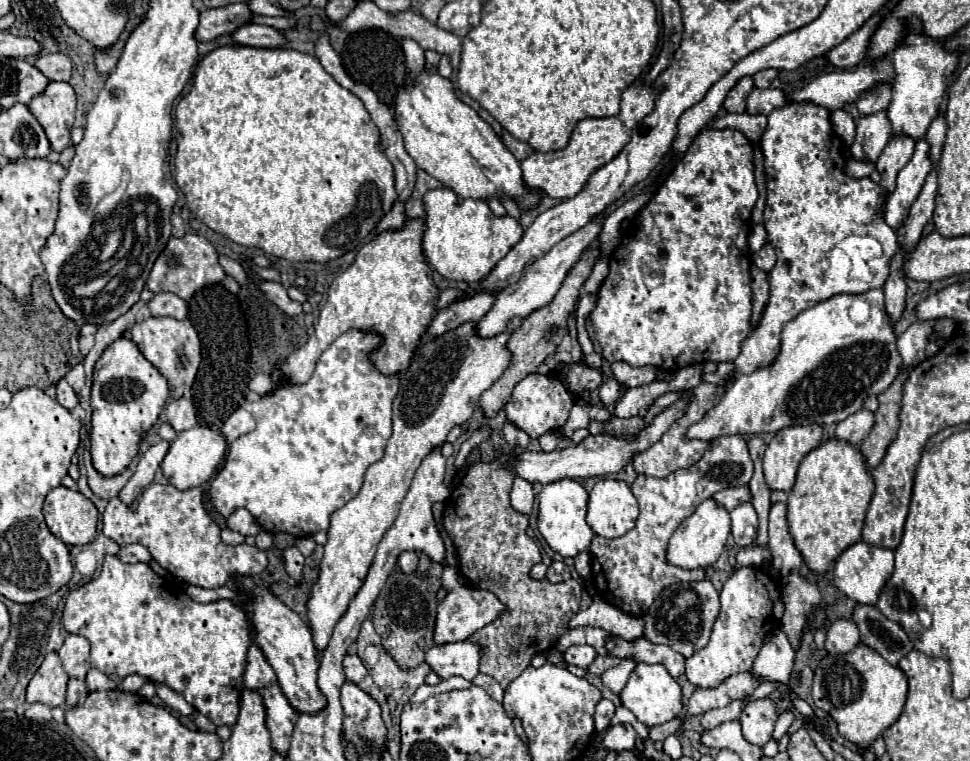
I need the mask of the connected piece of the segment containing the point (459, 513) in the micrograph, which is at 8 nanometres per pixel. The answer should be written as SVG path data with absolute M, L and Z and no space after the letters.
M500 461L478 463L468 469L446 501L444 527L458 547L460 573L466 577L466 585L496 593L508 607L500 619L488 623L468 639L484 647L480 673L492 675L500 687L506 689L530 665L532 655L550 649L566 631L566 623L580 609L582 587L574 579L556 585L546 579L530 579L528 571L540 563L542 557L536 543L526 535L528 517L518 515L510 507L514 479L498 463Z

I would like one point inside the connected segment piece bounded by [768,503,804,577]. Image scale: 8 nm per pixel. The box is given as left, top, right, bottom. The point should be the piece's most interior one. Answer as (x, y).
(785, 557)

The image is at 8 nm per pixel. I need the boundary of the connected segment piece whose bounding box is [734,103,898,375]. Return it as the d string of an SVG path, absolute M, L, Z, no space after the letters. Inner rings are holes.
M788 103L768 115L768 127L760 143L768 185L764 227L778 261L768 273L770 301L760 325L744 339L742 351L734 361L736 375L752 373L760 365L772 363L780 347L782 327L802 311L840 293L866 293L868 289L882 287L888 277L888 261L898 251L896 233L878 213L882 187L868 177L854 181L844 173L844 143L834 135L828 117L830 111L812 103ZM850 235L870 235L878 239L884 249L882 257L870 267L872 279L868 281L852 277L850 261L840 263L840 269L836 269L836 255L832 255L832 251Z

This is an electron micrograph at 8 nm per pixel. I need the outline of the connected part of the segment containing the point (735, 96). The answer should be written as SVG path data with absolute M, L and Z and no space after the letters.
M742 77L726 95L726 101L724 101L724 107L726 111L730 113L742 113L744 111L744 99L746 95L754 89L754 81L752 77Z

